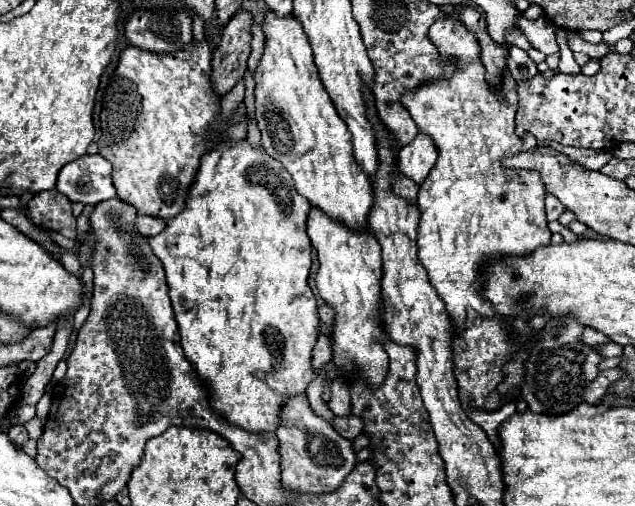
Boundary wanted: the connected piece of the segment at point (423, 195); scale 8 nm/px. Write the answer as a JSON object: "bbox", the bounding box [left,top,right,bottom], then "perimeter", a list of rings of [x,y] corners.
{"bbox":[401,17,551,327],"perimeter":[[[455,17],[437,19],[427,37],[439,49],[443,61],[453,61],[455,73],[451,77],[439,77],[427,81],[407,93],[401,95],[401,105],[409,111],[411,119],[417,123],[419,131],[429,135],[437,147],[437,163],[431,173],[419,187],[417,205],[421,207],[421,223],[419,223],[419,259],[425,265],[431,285],[437,289],[439,297],[445,301],[449,315],[453,317],[457,327],[465,323],[465,309],[473,307],[481,315],[497,315],[487,299],[483,299],[483,275],[481,261],[489,257],[511,257],[511,255],[527,255],[541,245],[549,245],[551,231],[547,229],[545,219],[545,187],[535,171],[517,171],[503,169],[501,159],[517,155],[521,151],[535,149],[535,137],[519,137],[515,133],[515,113],[517,113],[517,93],[515,81],[509,75],[509,69],[501,75],[501,85],[491,87],[485,79],[485,67],[481,65],[481,49],[477,39],[467,33],[467,27]]]}

